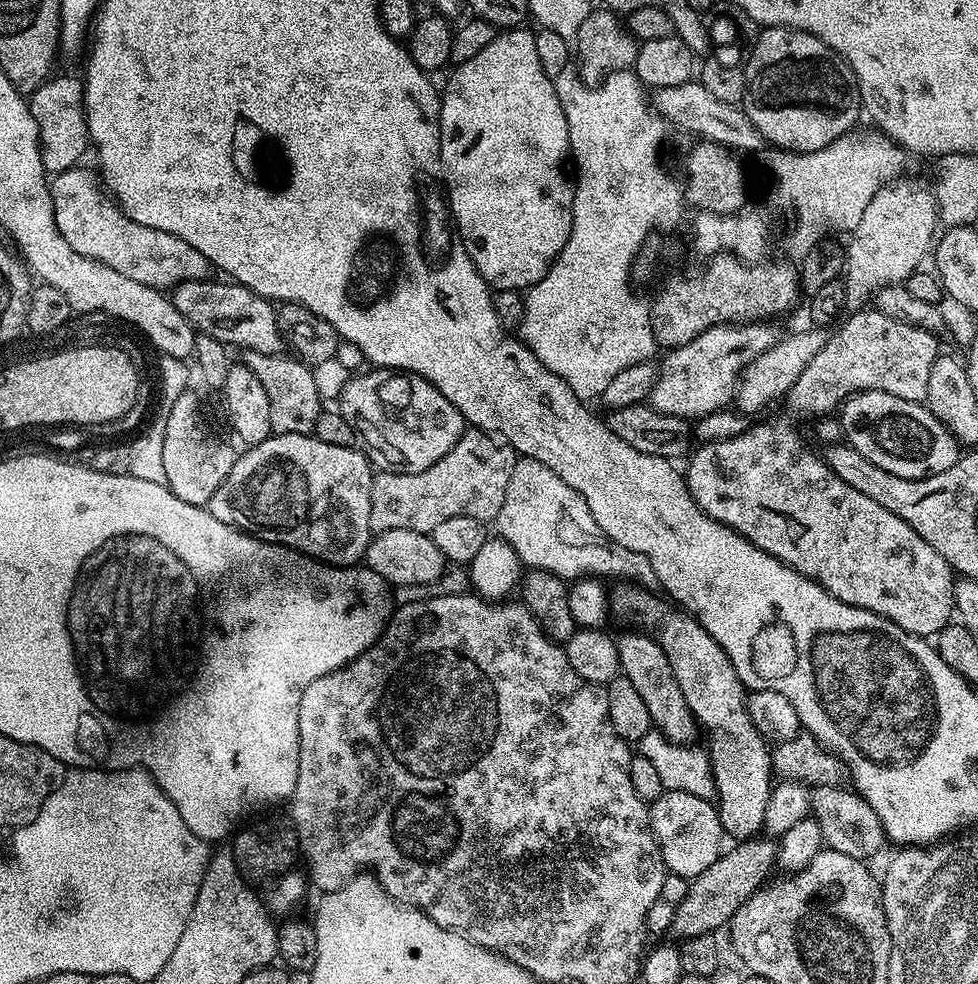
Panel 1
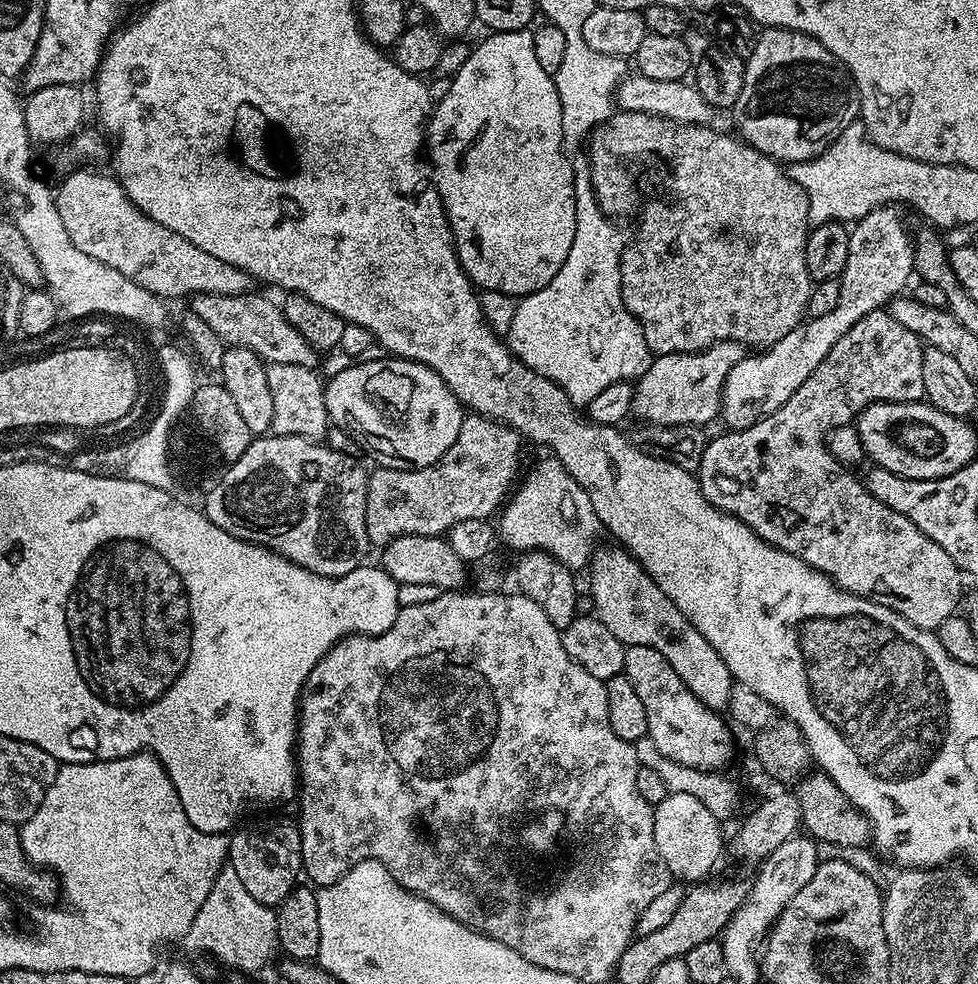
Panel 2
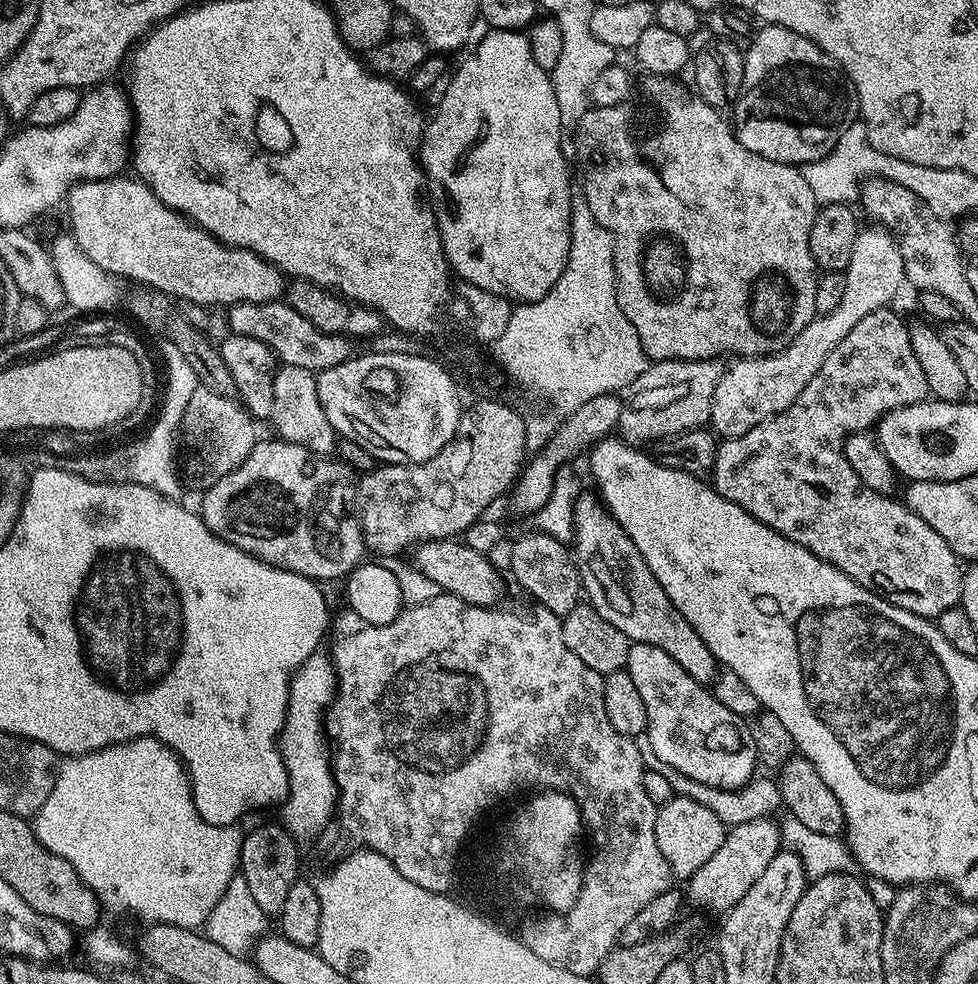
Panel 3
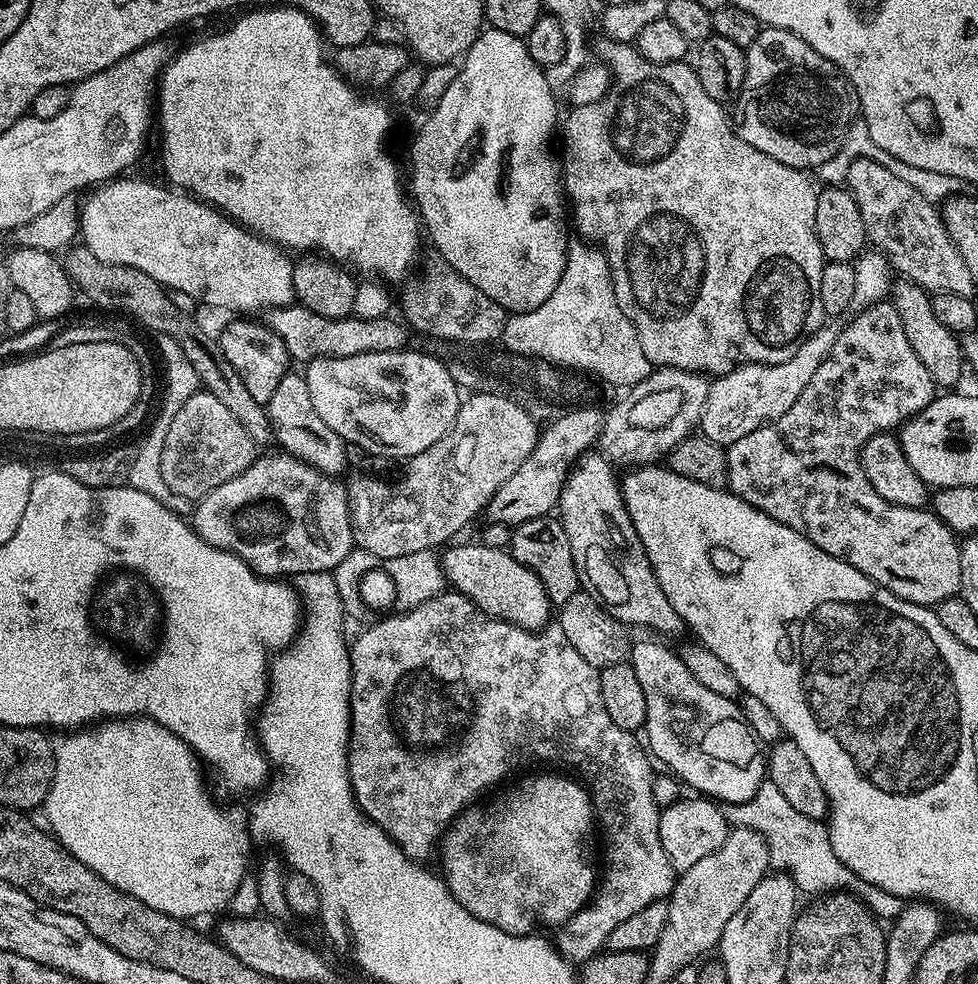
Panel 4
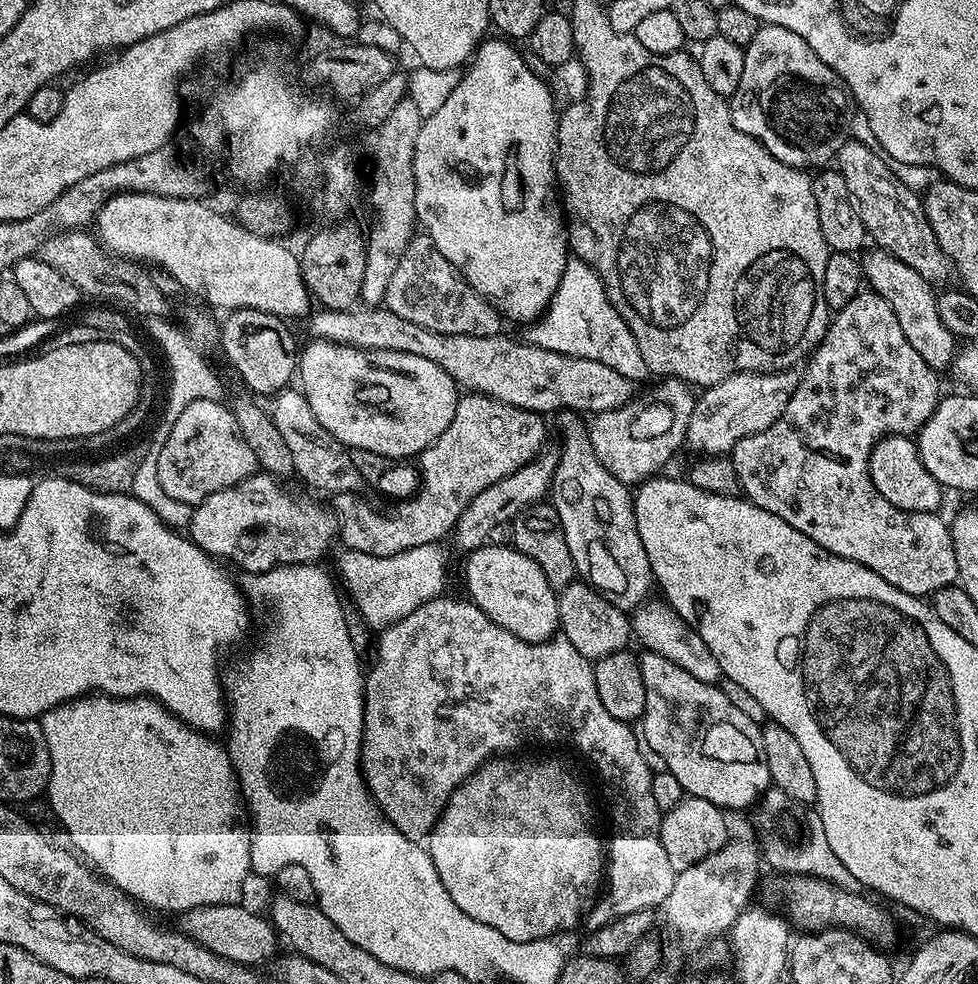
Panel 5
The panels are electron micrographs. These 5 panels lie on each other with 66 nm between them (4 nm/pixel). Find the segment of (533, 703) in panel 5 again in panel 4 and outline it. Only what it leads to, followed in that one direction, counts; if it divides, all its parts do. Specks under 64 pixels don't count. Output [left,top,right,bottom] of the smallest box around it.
[348,590,678,962]

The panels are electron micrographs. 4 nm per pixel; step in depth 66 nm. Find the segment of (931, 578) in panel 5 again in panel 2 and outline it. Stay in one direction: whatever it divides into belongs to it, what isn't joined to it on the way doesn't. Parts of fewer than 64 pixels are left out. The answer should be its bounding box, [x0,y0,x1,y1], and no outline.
[698,310,962,630]

